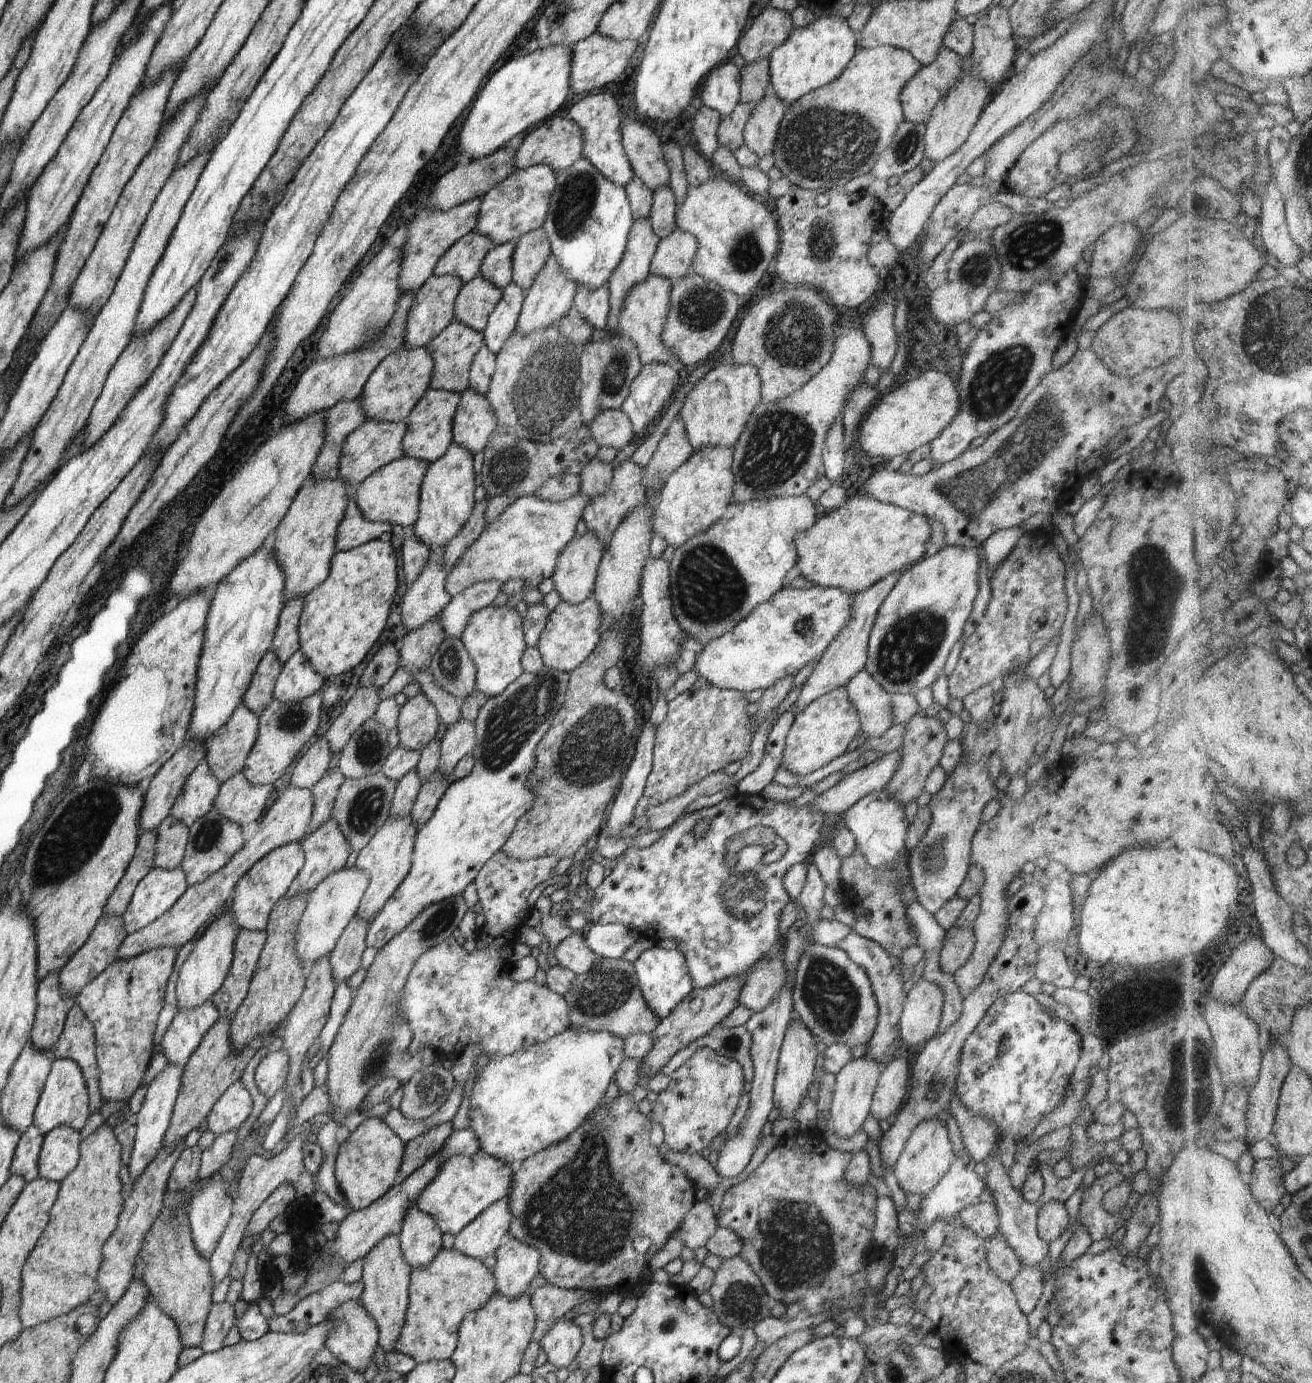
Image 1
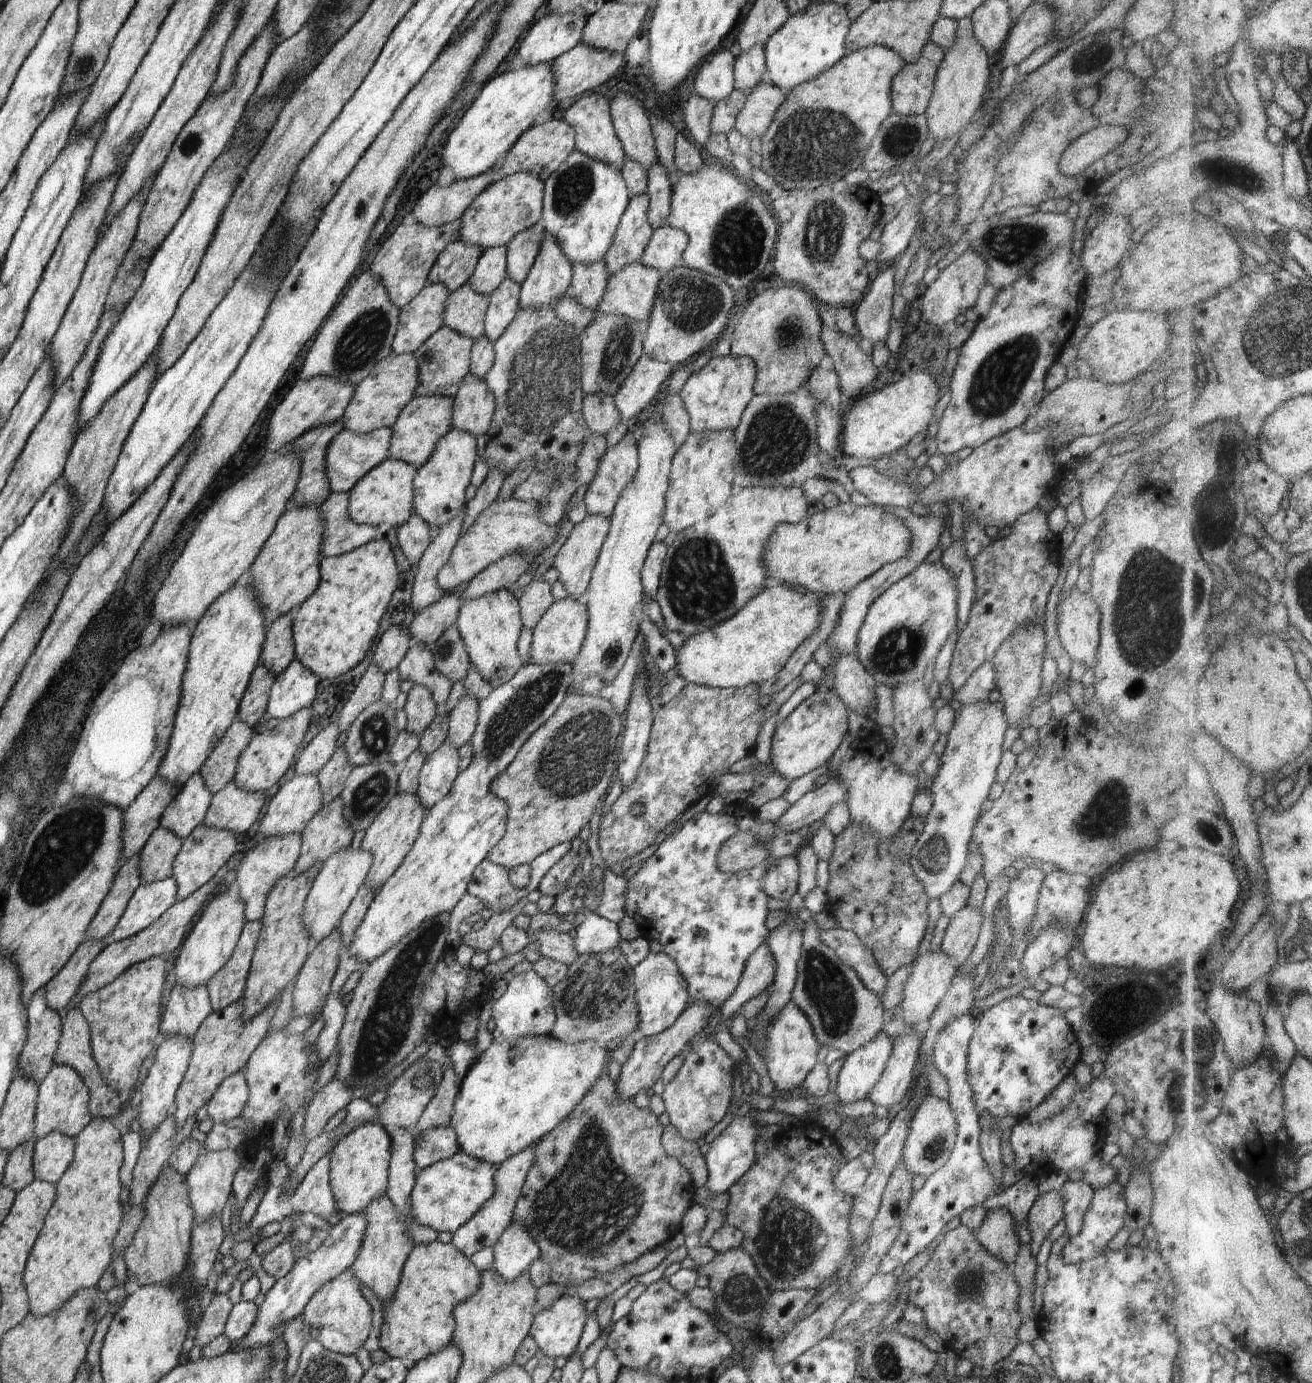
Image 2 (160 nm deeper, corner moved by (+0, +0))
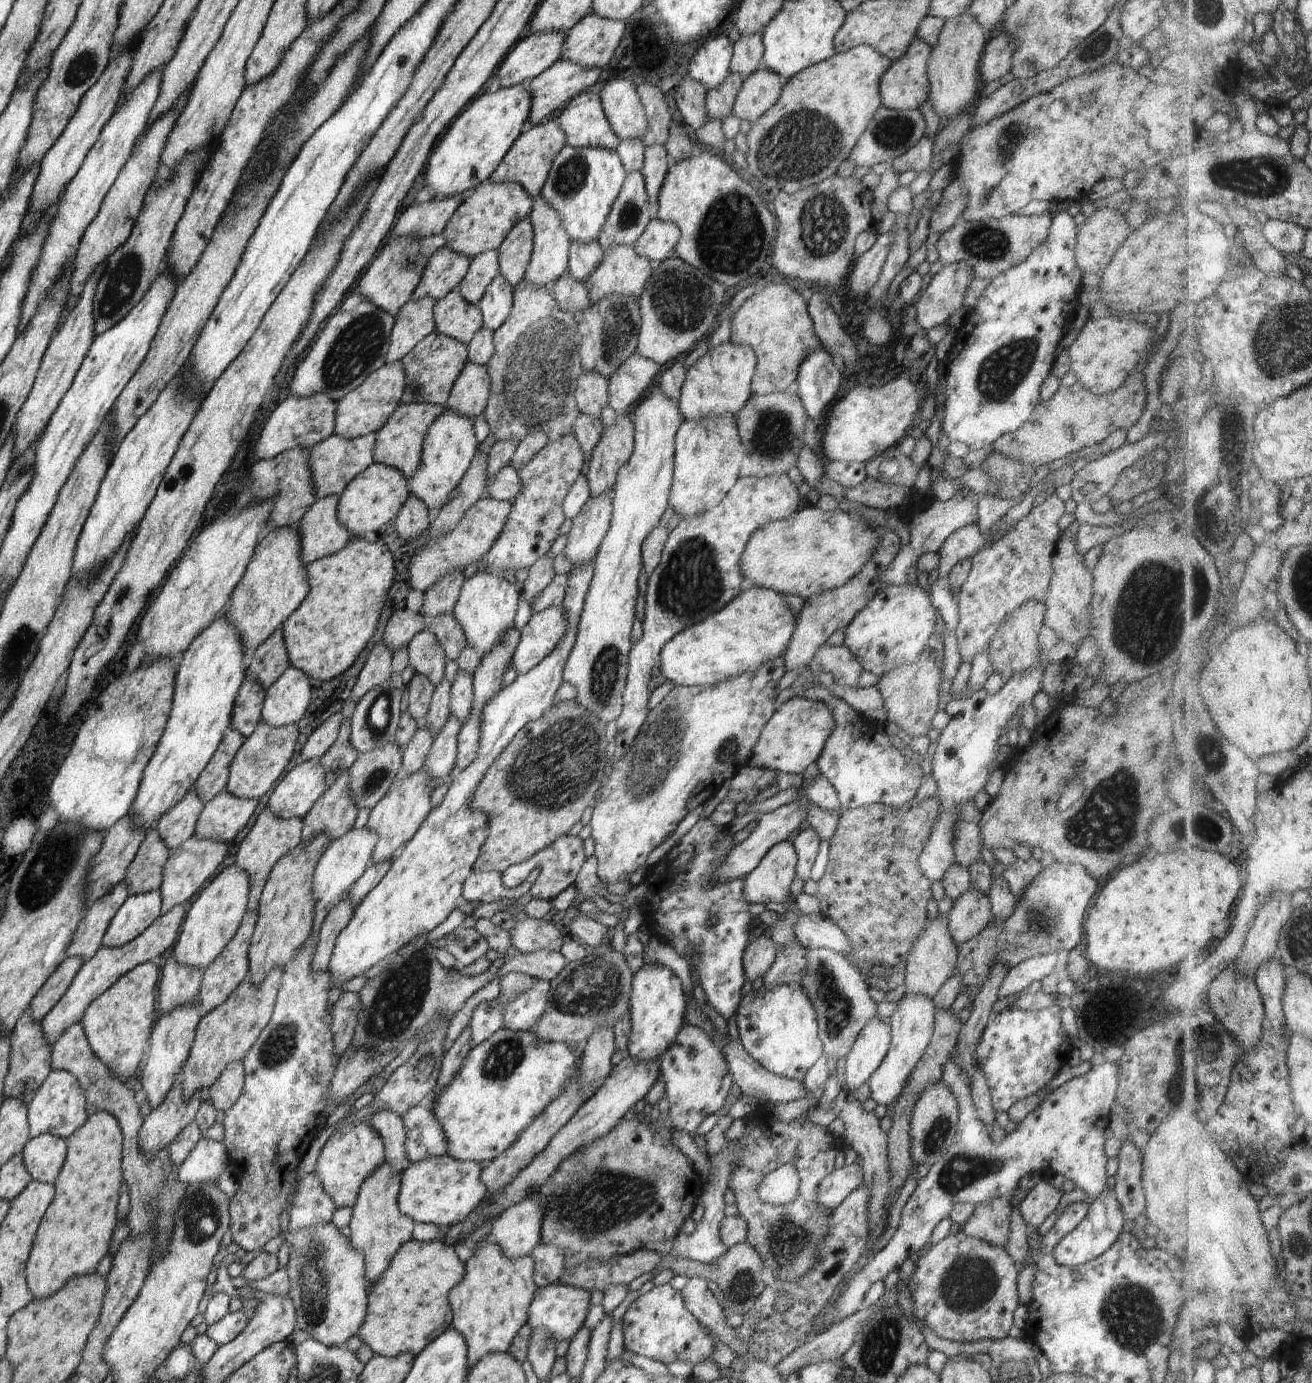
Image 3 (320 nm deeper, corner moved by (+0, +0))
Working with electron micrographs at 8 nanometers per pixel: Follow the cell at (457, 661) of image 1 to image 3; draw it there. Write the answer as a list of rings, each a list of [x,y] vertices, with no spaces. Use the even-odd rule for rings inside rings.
[[[442,614],[438,618],[432,618],[427,621],[427,625],[429,632],[444,650],[445,659],[456,662],[467,645],[467,640],[453,614]]]

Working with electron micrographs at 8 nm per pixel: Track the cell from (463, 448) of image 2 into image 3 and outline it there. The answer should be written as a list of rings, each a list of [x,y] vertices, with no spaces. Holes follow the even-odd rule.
[[[445,407],[443,413],[430,423],[422,434],[421,459],[414,476],[408,480],[409,492],[420,498],[427,510],[442,508],[448,502],[448,494],[457,487],[478,452],[473,421]]]

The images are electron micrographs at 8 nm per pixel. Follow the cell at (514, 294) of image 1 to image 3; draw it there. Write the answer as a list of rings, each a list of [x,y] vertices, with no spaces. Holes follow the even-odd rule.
[[[500,274],[486,287],[477,307],[483,316],[483,326],[493,332],[504,324],[513,305],[514,287]]]

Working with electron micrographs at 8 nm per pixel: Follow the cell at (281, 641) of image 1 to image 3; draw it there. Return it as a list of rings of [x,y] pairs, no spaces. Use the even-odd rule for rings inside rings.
[[[278,628],[248,657],[247,676],[268,689],[291,666],[282,628]]]

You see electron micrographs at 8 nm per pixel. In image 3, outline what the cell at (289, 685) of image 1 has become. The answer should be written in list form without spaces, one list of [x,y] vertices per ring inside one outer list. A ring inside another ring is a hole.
[[[290,666],[267,689],[261,721],[274,727],[298,723],[306,714],[311,700],[310,678],[302,670]]]

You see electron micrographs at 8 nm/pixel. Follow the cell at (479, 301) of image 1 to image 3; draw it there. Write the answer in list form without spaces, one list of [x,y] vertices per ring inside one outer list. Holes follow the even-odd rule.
[[[456,288],[435,302],[434,322],[434,332],[467,345],[483,327],[483,316],[477,305],[471,305]]]

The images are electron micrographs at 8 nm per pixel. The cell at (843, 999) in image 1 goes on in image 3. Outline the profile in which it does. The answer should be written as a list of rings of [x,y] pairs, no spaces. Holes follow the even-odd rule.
[[[808,949],[806,972],[802,974],[800,988],[814,1006],[818,1037],[823,1045],[823,1055],[847,1058],[858,1034],[864,1026],[878,1016],[877,1003],[869,994],[868,984],[849,959],[830,949]]]

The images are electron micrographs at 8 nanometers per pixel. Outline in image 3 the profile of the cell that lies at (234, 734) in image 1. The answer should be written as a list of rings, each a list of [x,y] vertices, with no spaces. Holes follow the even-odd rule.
[[[232,727],[224,734],[218,750],[195,783],[196,794],[198,798],[202,798],[202,802],[209,802],[226,789],[230,764],[244,742],[246,738]]]

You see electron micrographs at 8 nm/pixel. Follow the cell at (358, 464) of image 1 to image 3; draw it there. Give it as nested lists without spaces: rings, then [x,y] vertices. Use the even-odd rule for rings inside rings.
[[[375,434],[357,439],[343,439],[330,435],[326,440],[309,448],[309,469],[313,482],[313,493],[317,499],[327,496],[339,497],[349,482],[373,463]]]

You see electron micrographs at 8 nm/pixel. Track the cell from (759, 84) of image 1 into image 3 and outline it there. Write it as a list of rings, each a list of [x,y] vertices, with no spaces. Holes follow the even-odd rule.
[[[760,34],[741,36],[733,44],[733,56],[729,70],[732,74],[738,74],[743,78],[754,74],[762,66],[764,56],[764,44]]]

